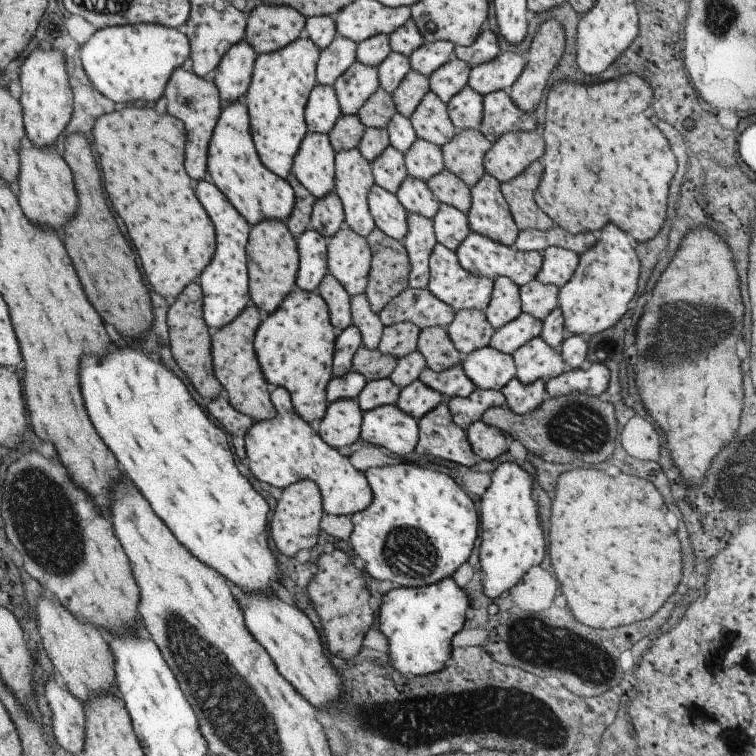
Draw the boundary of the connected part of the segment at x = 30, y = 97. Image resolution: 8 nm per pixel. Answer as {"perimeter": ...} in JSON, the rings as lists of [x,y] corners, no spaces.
{"perimeter":[[[49,45],[34,50],[21,67],[19,76],[22,88],[19,103],[23,108],[25,136],[39,149],[55,147],[72,118],[73,90],[63,55]]]}

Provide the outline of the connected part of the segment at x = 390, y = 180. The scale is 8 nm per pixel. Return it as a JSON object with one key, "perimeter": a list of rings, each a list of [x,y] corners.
{"perimeter":[[[390,144],[371,162],[371,167],[375,183],[391,193],[399,189],[400,183],[408,175],[403,152]]]}

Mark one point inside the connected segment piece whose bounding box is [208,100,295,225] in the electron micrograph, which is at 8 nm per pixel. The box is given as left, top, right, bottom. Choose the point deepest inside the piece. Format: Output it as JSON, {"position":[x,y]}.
{"position":[234,165]}

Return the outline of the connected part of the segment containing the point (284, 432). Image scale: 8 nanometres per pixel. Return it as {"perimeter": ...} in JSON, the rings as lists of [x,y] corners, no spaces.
{"perimeter":[[[277,387],[271,393],[271,401],[277,410],[273,419],[254,421],[245,434],[245,449],[250,460],[250,470],[265,486],[272,485],[285,489],[299,480],[313,480],[321,490],[323,509],[331,515],[352,516],[354,513],[366,510],[373,499],[373,492],[365,473],[354,468],[349,457],[338,453],[337,448],[326,444],[325,440],[310,427],[296,411],[291,401],[291,394],[284,387]]]}

